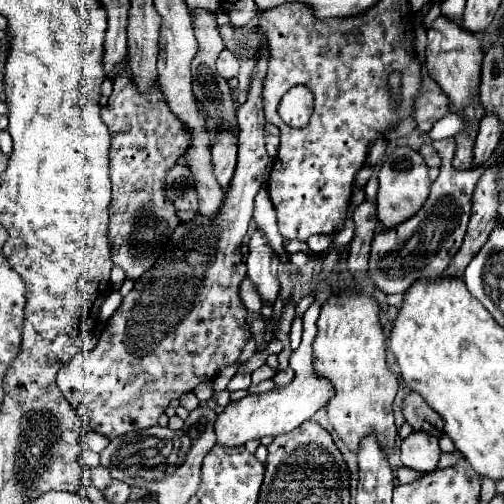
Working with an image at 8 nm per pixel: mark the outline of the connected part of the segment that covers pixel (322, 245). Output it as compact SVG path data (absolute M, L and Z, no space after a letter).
M313 235L313 237L307 239L307 247L309 247L309 251L311 251L313 255L325 253L325 251L329 249L329 245L331 245L329 235Z

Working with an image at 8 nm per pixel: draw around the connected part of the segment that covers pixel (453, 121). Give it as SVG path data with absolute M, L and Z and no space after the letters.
M449 113L445 117L441 117L431 129L429 129L429 137L435 139L443 139L443 137L455 137L457 133L461 133L469 123L463 121L461 115L457 113Z

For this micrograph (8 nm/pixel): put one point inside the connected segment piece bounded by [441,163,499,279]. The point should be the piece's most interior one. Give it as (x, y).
(485, 202)

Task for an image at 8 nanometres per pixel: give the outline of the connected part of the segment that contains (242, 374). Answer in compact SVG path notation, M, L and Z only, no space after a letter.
M239 367L239 371L235 373L235 377L229 381L227 389L229 389L229 391L237 391L237 389L249 389L249 385L251 385L251 373L249 373L247 369Z

